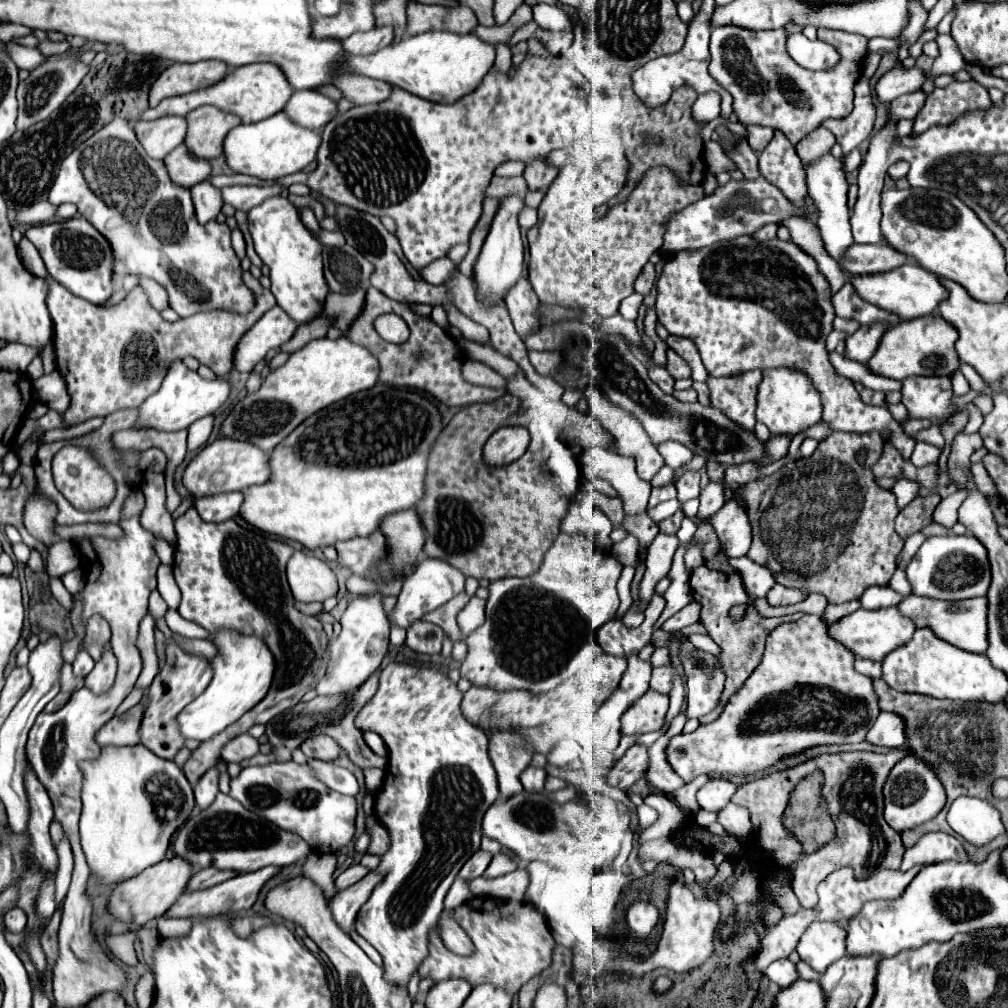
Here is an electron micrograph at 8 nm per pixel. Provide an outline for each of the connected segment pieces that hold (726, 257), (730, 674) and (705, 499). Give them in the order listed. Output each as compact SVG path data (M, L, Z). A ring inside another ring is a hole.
M738 236L736 240L716 242L700 250L678 252L670 262L666 262L658 282L656 282L656 302L658 320L668 330L668 334L688 336L696 342L702 362L710 376L730 376L738 370L756 370L772 366L794 366L802 370L820 388L824 400L824 422L830 422L834 430L844 432L870 432L888 428L890 442L900 450L902 458L908 460L914 452L916 442L906 436L900 424L892 418L886 406L866 404L854 382L840 376L830 364L830 354L826 352L826 338L832 332L832 322L836 318L832 306L832 290L824 274L818 270L814 258L804 250L796 248L792 242L782 242L772 238L768 242L758 242L752 236Z
M720 552L711 561L704 561L699 567L695 568L690 576L690 586L692 595L696 602L700 602L702 606L702 614L700 614L700 622L702 626L706 628L708 636L720 646L720 654L718 656L712 656L701 650L695 649L693 653L689 653L689 659L696 658L700 660L701 667L705 668L718 668L722 670L722 674L726 674L726 686L724 686L724 692L720 696L720 702L718 706L700 718L700 724L710 724L714 722L720 712L724 710L728 698L746 682L746 678L752 674L752 670L760 664L762 660L762 654L764 654L764 642L766 642L766 636L783 622L786 622L788 618L783 617L763 617L757 610L750 605L747 605L747 593L744 592L744 586L742 586L742 578L740 578L740 572L734 570L724 554ZM737 604L745 604L745 616L742 620L732 620L730 616L730 608L734 608Z
M710 482L702 492L700 492L700 508L696 518L706 520L712 514L716 514L724 504L724 488L718 482Z

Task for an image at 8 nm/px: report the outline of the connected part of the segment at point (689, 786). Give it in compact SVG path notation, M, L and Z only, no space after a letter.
M698 776L698 778L694 778L692 782L688 782L684 784L680 790L676 790L676 792L672 792L672 794L668 794L684 812L688 812L688 814L694 814L694 812L698 812L698 800L696 800L696 794L706 782L710 780L710 776Z

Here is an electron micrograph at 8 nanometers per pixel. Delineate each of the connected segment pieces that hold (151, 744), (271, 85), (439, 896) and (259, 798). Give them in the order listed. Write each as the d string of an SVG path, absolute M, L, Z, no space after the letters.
M174 638L164 640L164 652L166 664L160 668L148 690L148 702L144 706L144 716L140 724L140 744L156 756L172 760L176 752L184 746L184 738L180 736L180 732L176 732L176 716L186 704L190 704L196 696L200 696L206 690L214 676L214 670L208 658L186 652Z
M270 62L246 64L246 66L240 66L240 68L234 68L232 72L228 72L228 76L224 80L220 80L220 84L214 84L212 88L204 88L204 92L192 92L188 96L162 100L156 108L148 108L146 112L142 112L140 120L156 120L156 118L168 116L168 114L186 116L188 112L196 110L198 106L216 104L218 108L224 108L226 112L236 112L236 116L240 116L244 124L250 124L250 122L260 122L264 118L270 118L276 112L280 112L288 104L292 92L294 92L294 88L286 80L286 74L280 70L280 66L270 64Z
M388 664L382 672L380 672L380 686L378 686L378 692L376 696L360 710L360 716L356 718L356 724L360 730L372 730L376 734L382 736L382 740L386 742L386 748L388 748L388 766L386 766L386 778L384 778L384 784L382 784L382 790L376 794L376 800L374 800L374 810L376 810L376 820L388 830L388 836L390 836L390 850L380 858L380 864L378 864L378 872L382 874L382 882L376 884L376 888L372 890L368 902L360 908L358 912L358 918L356 918L356 932L366 938L384 958L384 970L386 970L386 976L388 980L392 980L394 984L400 984L400 986L406 986L412 972L420 966L420 962L424 960L424 956L428 956L428 934L430 930L438 924L438 918L440 918L440 912L444 908L444 896L448 892L448 888L452 886L454 878L458 876L460 868L470 860L470 856L480 850L480 838L482 838L482 832L480 832L480 820L484 816L484 812L488 810L488 804L492 804L492 800L498 798L498 784L496 784L496 772L492 768L492 762L488 758L488 736L478 730L476 726L472 726L460 712L460 700L462 700L462 694L458 692L456 684L450 682L448 676L444 676L442 672L438 672L436 668L416 668L416 666L408 666L408 664Z
M292 760L242 768L242 772L230 780L230 796L244 804L244 808L280 824L280 828L296 832L308 840L318 854L338 852L352 840L356 830L356 800L320 784L306 766Z

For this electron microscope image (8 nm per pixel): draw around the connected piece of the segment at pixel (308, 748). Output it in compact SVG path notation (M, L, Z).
M320 734L320 736L312 736L308 740L302 742L300 750L308 756L308 758L316 758L316 760L336 760L340 754L340 746L334 738Z

